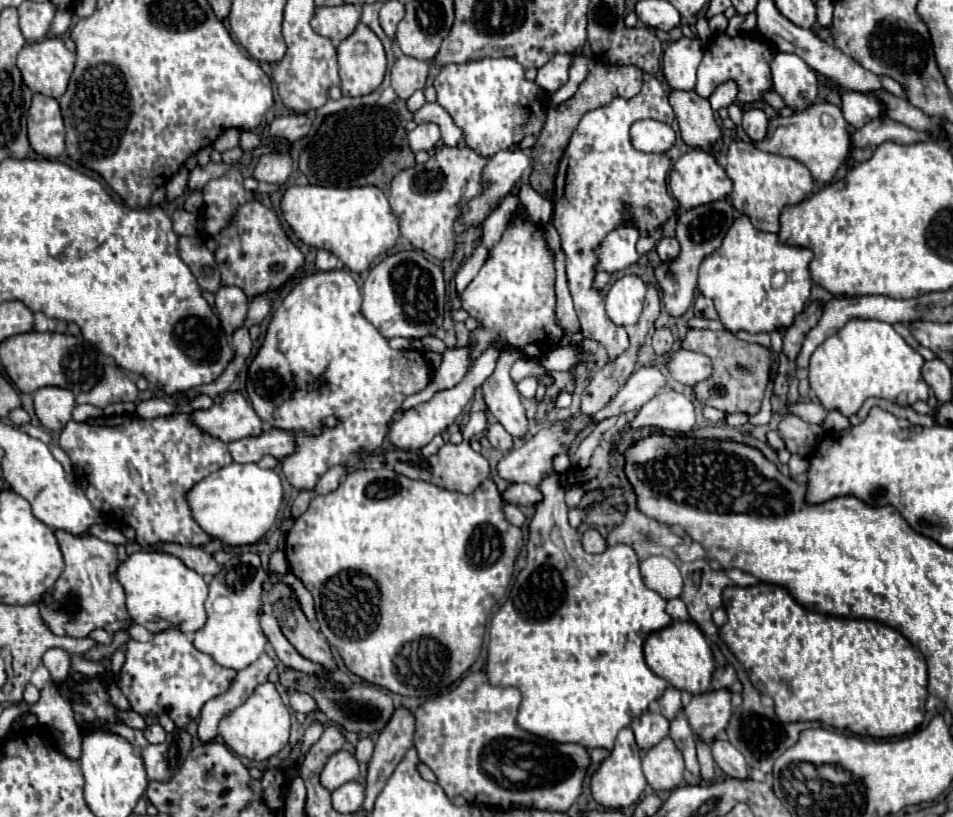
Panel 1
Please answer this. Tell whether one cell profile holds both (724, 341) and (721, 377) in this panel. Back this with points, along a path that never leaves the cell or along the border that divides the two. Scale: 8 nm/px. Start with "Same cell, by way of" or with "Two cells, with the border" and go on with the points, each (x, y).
Same cell, by way of (719, 359)

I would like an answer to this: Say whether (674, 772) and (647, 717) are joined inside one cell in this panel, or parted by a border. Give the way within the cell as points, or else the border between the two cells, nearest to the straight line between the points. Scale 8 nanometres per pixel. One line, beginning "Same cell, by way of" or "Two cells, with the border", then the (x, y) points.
Two cells, with the border (643, 752), (650, 750), (652, 746), (656, 746), (656, 744), (658, 744), (660, 740), (663, 740), (664, 738), (666, 738), (666, 736), (669, 735)

